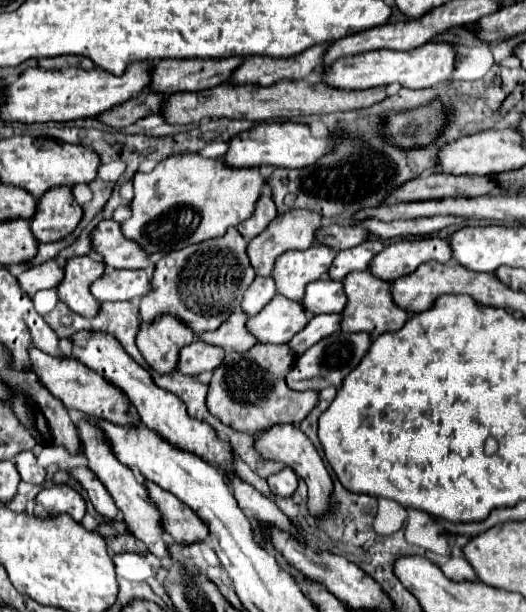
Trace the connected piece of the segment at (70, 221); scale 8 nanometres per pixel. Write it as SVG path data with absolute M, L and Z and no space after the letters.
M55 186L37 200L37 210L29 220L31 232L39 242L55 242L75 230L81 220L81 206L73 200L67 186Z

